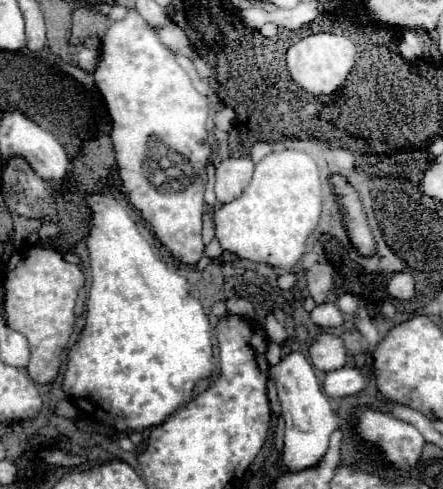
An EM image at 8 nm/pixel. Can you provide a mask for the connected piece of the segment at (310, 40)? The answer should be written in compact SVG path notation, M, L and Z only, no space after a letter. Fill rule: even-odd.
M327 32L309 34L307 38L301 38L293 46L289 46L287 50L287 68L291 72L291 78L313 96L337 92L349 78L349 72L355 68L355 62L357 62L357 46L343 34L327 34Z

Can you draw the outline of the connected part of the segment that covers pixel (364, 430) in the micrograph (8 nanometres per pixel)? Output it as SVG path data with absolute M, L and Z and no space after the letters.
M371 408L357 410L355 414L359 418L357 432L361 440L377 446L389 464L409 470L419 462L425 438L415 426Z

